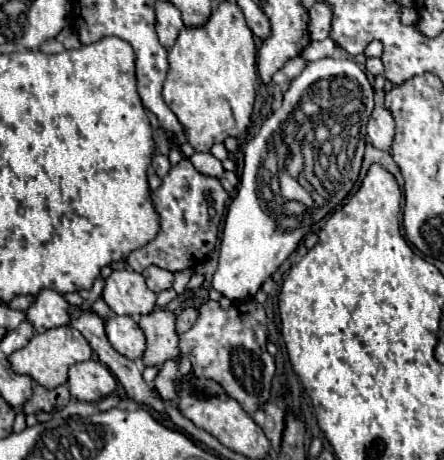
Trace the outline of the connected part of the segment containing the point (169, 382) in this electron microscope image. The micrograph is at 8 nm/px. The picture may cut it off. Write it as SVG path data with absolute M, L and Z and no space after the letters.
M168 359L154 379L154 389L158 391L164 403L176 403L176 369L178 365L172 359Z

